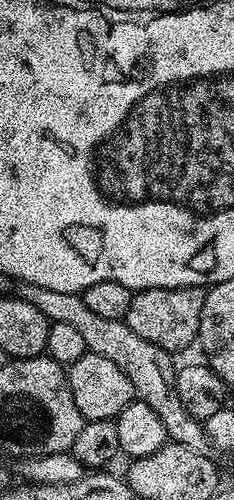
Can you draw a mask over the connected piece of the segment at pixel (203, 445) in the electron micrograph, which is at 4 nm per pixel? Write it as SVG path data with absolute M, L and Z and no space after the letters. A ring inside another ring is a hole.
M26 284L23 288L23 299L31 302L31 306L35 306L35 310L43 313L49 321L69 323L73 329L79 330L79 334L83 334L88 351L115 362L115 366L119 366L119 370L123 370L123 374L131 378L136 399L151 406L151 410L159 414L159 420L165 427L165 435L172 443L187 446L187 450L195 450L195 454L207 457L214 455L215 447L205 433L204 423L189 413L180 397L177 389L178 365L173 364L174 357L170 352L155 346L155 342L147 342L147 338L139 338L139 334L135 334L135 330L131 330L131 326L127 326L124 320L102 318L93 313L78 293L43 290L43 286Z

